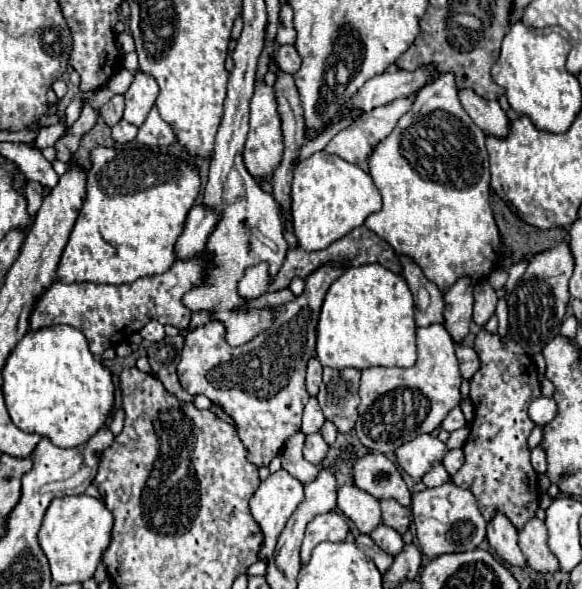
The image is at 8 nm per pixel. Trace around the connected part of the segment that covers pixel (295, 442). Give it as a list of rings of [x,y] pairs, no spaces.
[[[297,432],[295,436],[291,436],[287,442],[285,442],[285,448],[281,450],[281,464],[283,468],[293,476],[297,478],[299,482],[307,484],[311,482],[317,474],[319,474],[319,468],[309,464],[303,454],[301,454],[301,448],[303,448],[303,440],[305,440],[305,434],[303,432]]]

